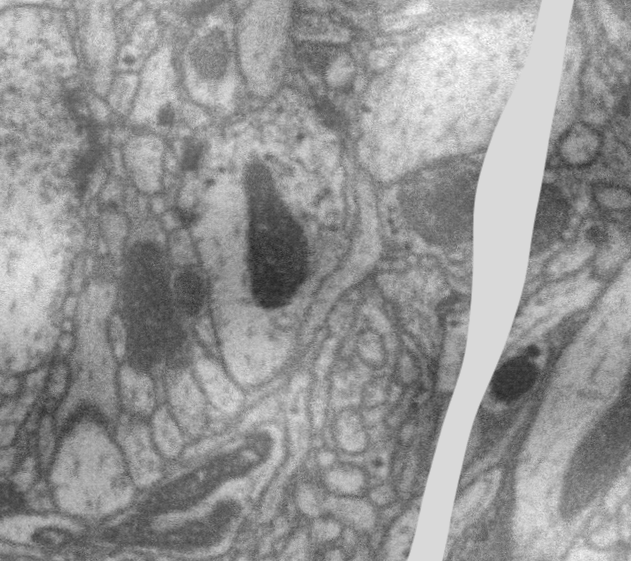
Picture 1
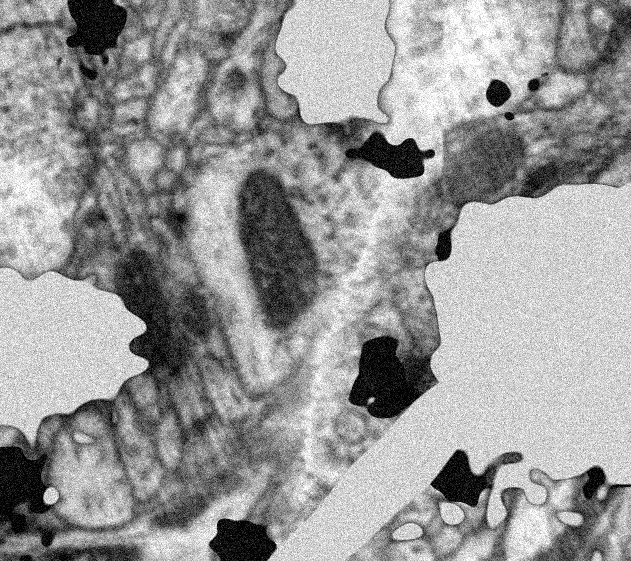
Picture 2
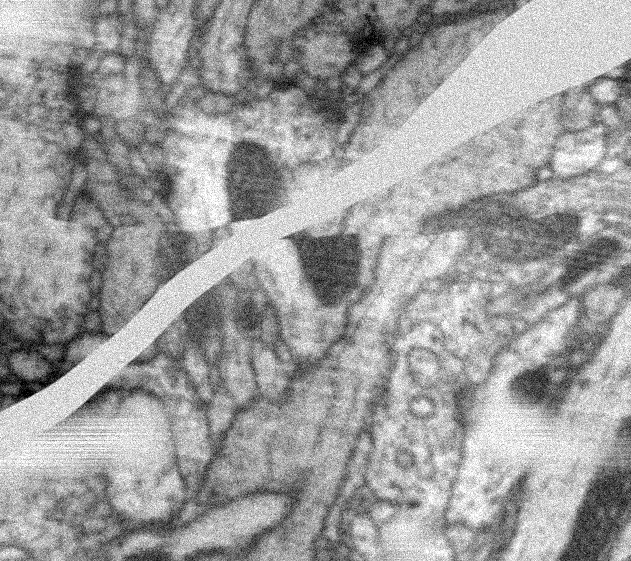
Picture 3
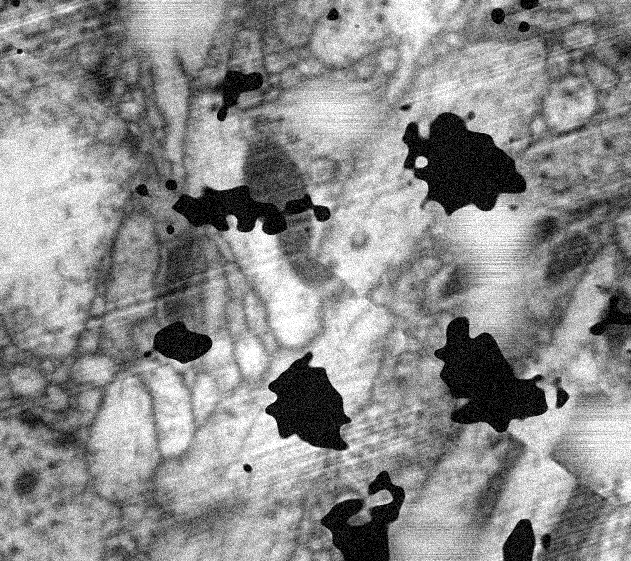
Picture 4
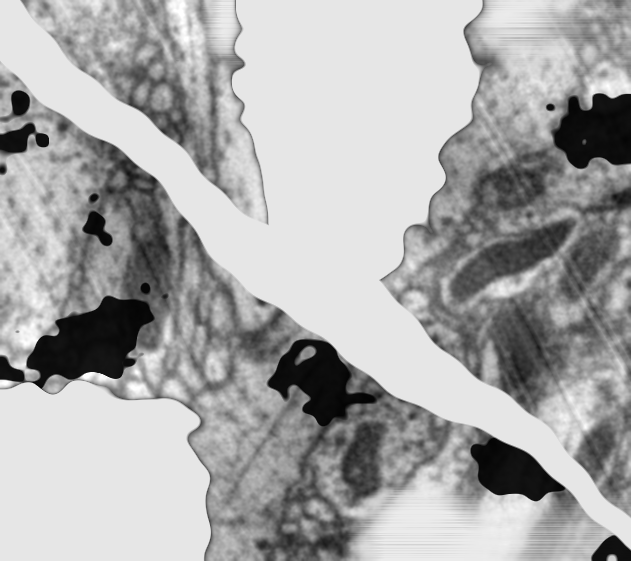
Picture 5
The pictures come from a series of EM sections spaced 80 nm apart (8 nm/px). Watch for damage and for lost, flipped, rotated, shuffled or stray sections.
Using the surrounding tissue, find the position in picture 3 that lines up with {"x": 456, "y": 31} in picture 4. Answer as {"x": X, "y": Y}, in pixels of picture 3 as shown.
{"x": 430, "y": 21}

